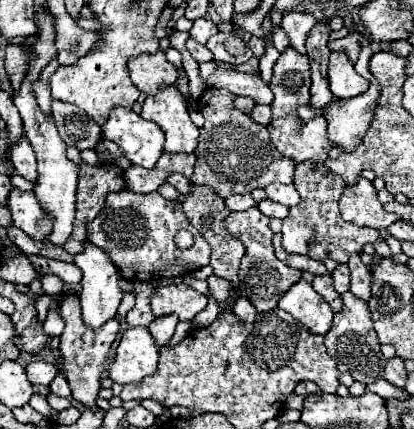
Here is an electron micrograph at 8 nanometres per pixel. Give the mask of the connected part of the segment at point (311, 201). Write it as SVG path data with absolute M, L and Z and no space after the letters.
M304 161L296 165L294 187L300 193L300 203L290 209L288 217L282 221L282 247L286 253L298 253L312 257L316 261L334 259L338 263L348 263L352 253L362 253L366 243L376 243L380 233L372 227L356 227L342 221L338 213L338 199L346 187L340 175L330 173L322 163Z

